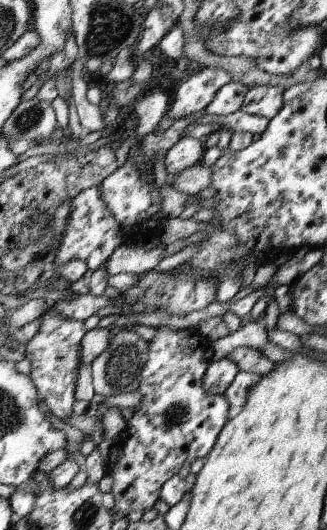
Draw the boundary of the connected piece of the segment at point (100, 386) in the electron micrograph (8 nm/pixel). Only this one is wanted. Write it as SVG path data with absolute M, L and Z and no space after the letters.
M120 331L112 335L108 347L90 365L94 393L100 397L112 397L112 395L136 391L144 361L146 361L146 343L134 331Z

